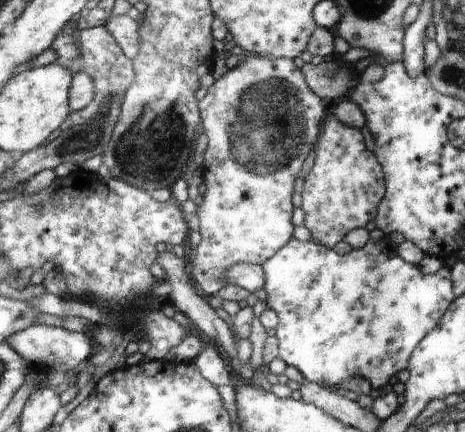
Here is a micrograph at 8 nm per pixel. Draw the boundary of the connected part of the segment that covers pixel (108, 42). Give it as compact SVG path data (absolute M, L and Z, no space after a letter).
M84 26L80 32L80 45L83 49L84 62L81 70L88 73L88 77L92 77L94 99L90 101L88 107L84 107L80 111L72 111L66 122L68 126L82 125L82 123L92 121L96 117L96 113L108 110L118 94L126 93L127 89L135 83L134 62L122 51L122 47L116 43L116 39L112 37L112 33L105 26L91 28Z

